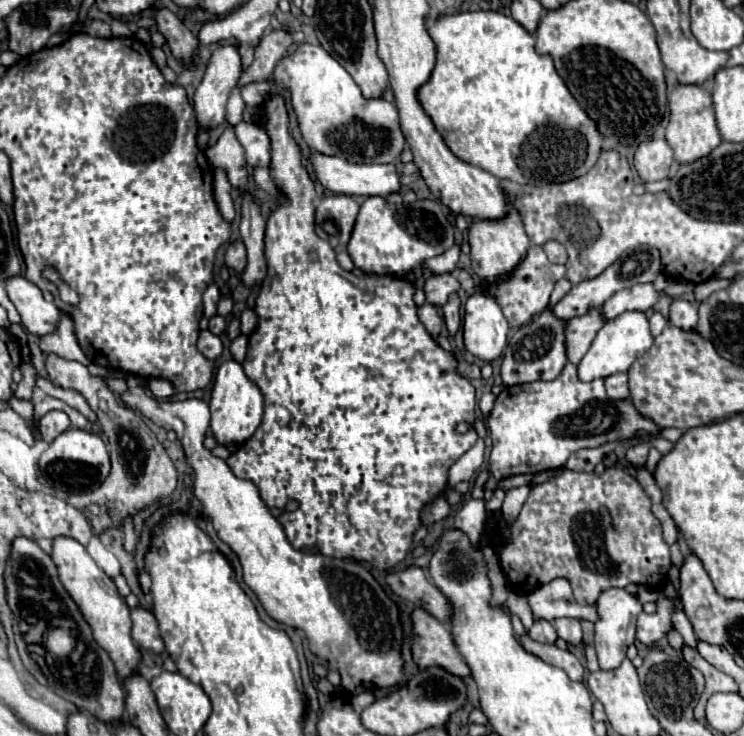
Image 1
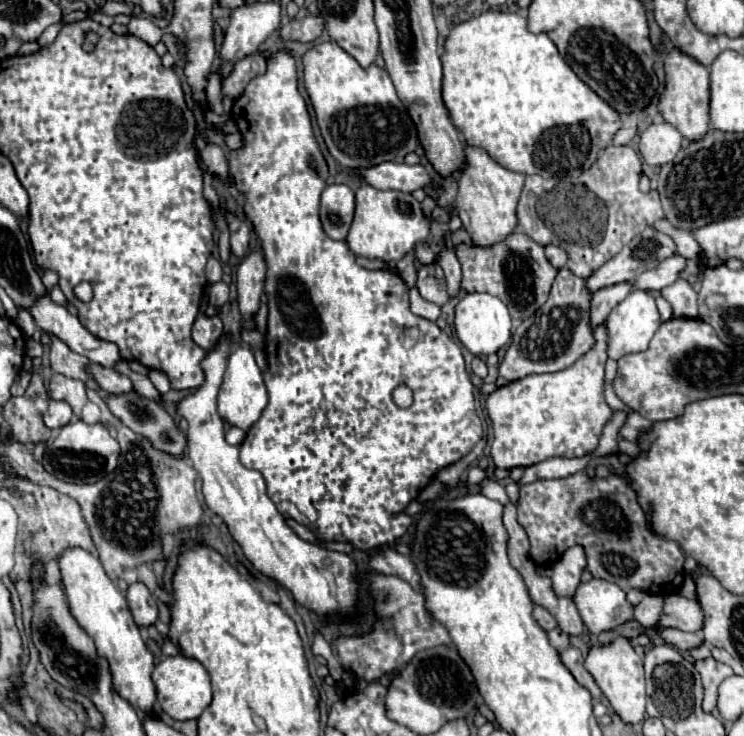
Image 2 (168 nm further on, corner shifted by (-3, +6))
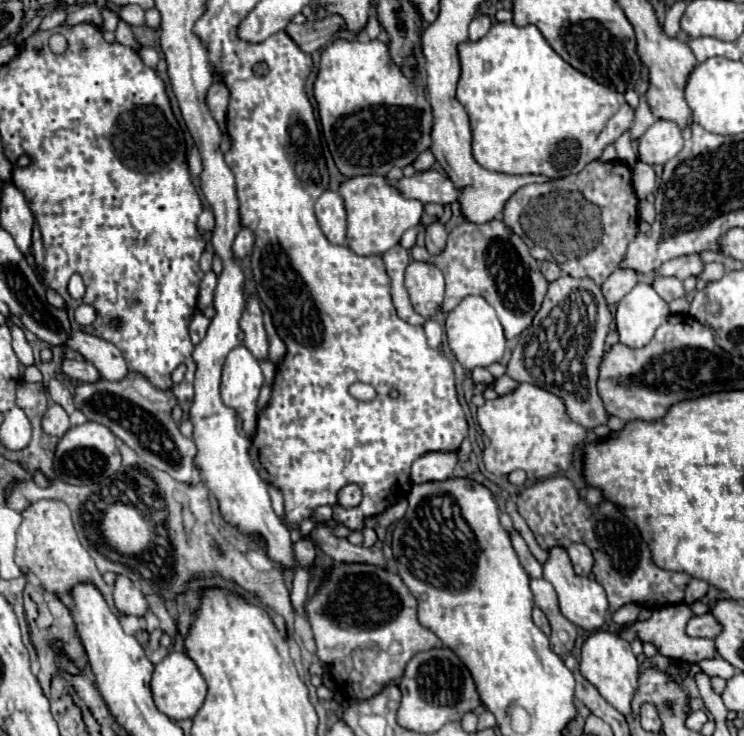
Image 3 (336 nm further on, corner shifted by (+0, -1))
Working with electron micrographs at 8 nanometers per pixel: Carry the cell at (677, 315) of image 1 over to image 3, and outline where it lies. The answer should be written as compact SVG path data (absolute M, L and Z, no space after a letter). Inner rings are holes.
M654 277L652 287L654 287L654 291L656 291L666 303L670 303L670 301L674 301L674 299L680 299L680 297L686 297L686 291L684 291L680 279Z

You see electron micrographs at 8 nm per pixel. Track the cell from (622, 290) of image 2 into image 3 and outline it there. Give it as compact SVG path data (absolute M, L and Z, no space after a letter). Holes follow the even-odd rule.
M616 269L602 285L602 293L608 305L616 305L628 291L634 289L634 285L638 283L638 275L636 271L624 271L624 269Z

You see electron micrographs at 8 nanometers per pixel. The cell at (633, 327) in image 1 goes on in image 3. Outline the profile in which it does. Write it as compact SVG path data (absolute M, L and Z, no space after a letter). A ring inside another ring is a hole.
M638 283L616 307L616 331L620 343L632 349L648 345L654 331L668 315L668 303L664 303L650 285Z

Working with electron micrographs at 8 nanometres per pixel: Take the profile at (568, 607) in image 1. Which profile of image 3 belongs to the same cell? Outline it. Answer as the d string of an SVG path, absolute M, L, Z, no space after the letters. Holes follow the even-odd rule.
M572 543L566 551L568 551L568 557L572 561L574 573L576 575L590 575L594 561L592 561L592 553L588 551L588 547L582 543Z

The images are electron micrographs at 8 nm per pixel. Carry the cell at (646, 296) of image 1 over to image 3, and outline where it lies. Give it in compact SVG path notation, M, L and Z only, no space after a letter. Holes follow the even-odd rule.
M682 255L682 257L676 257L676 259L670 259L668 263L664 263L656 275L660 277L678 277L680 281L688 279L688 277L694 277L702 271L702 261L698 255Z

